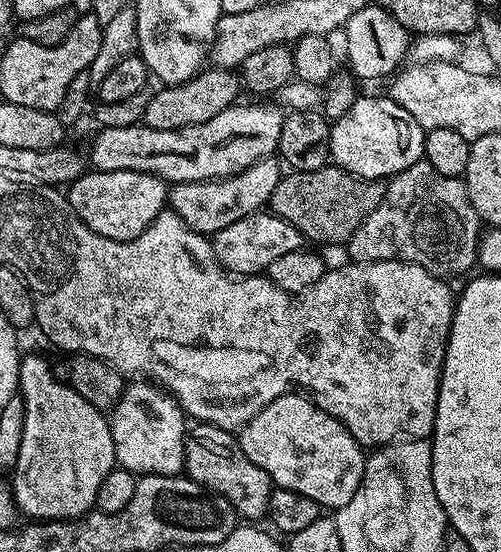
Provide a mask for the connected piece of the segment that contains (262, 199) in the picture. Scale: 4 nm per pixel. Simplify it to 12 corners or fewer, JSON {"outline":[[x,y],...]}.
{"outline":[[278,158],[229,179],[176,183],[170,210],[214,237],[262,212],[281,178]]}

